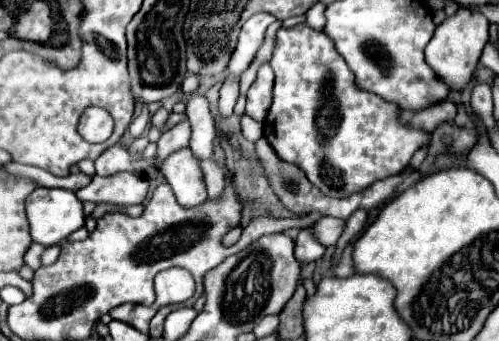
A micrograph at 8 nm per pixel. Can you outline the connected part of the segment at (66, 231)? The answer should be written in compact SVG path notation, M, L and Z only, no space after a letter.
M37 187L35 193L31 193L25 199L25 213L29 221L29 233L35 243L41 243L43 247L57 245L65 241L73 231L85 225L85 215L83 215L83 205L75 197L73 191L67 189L45 189Z

